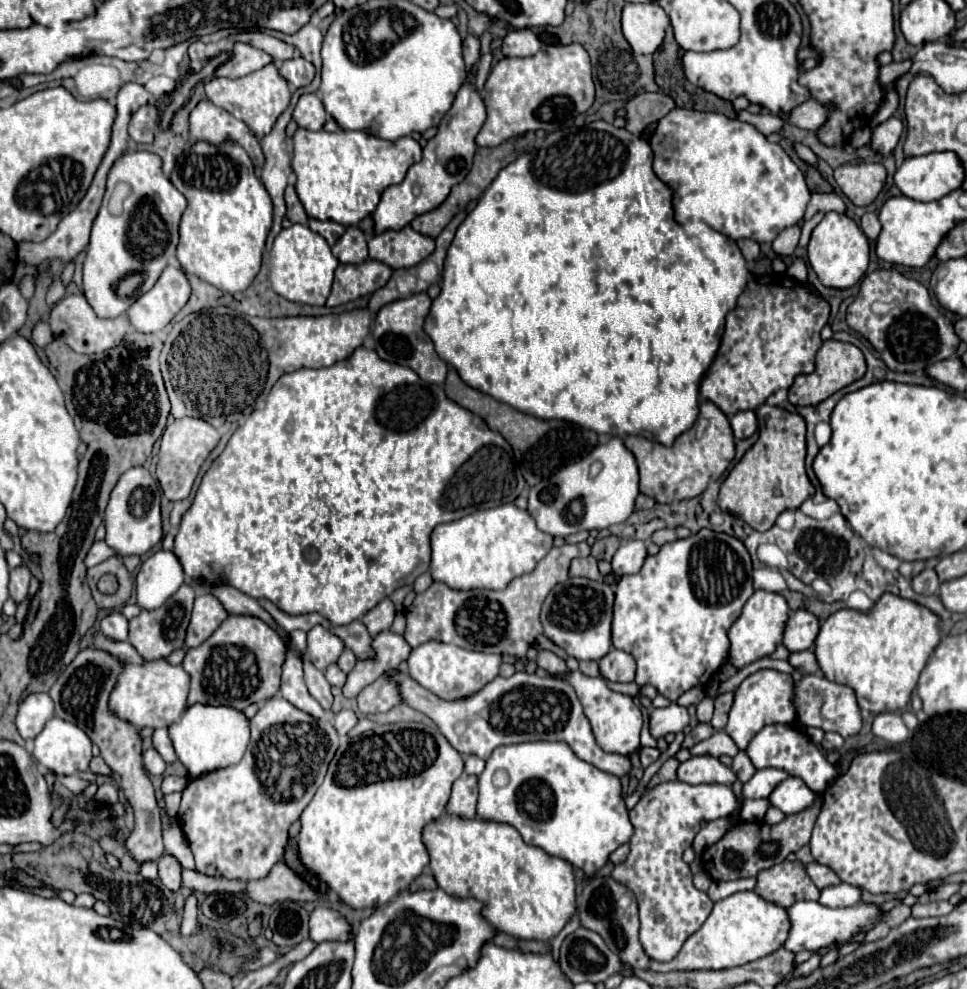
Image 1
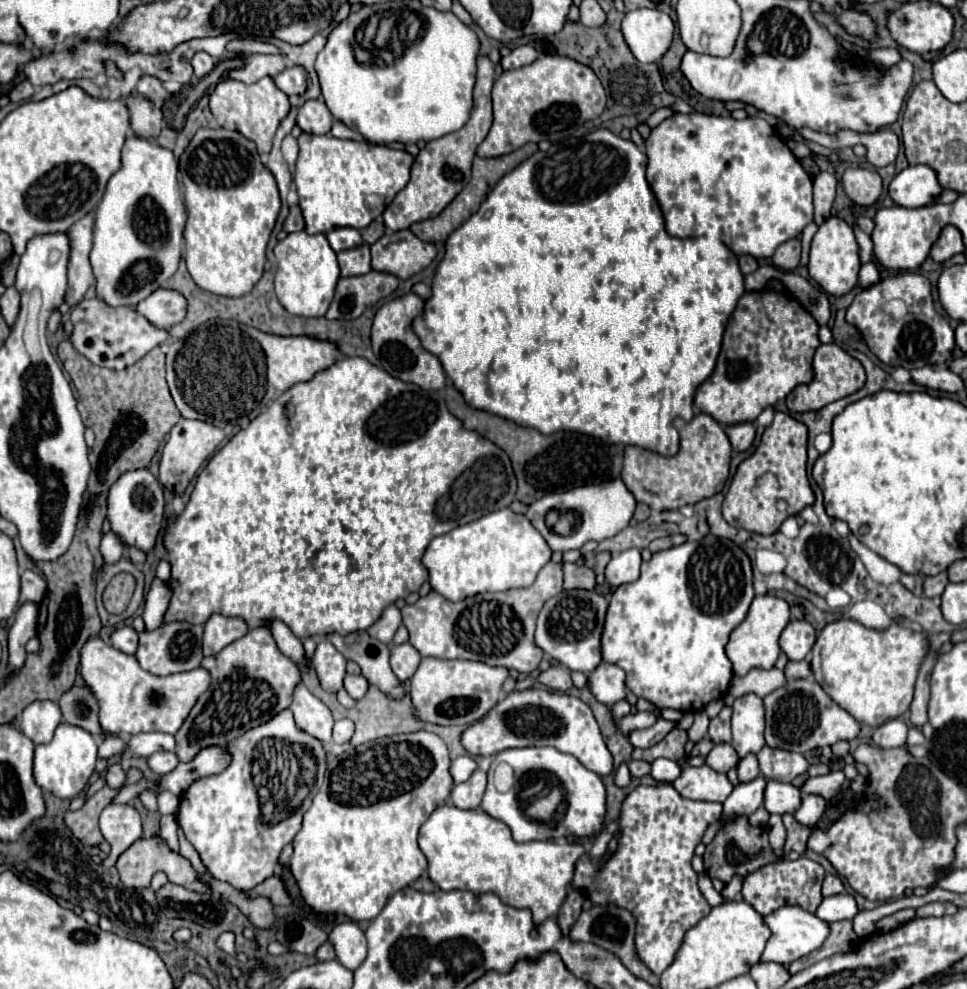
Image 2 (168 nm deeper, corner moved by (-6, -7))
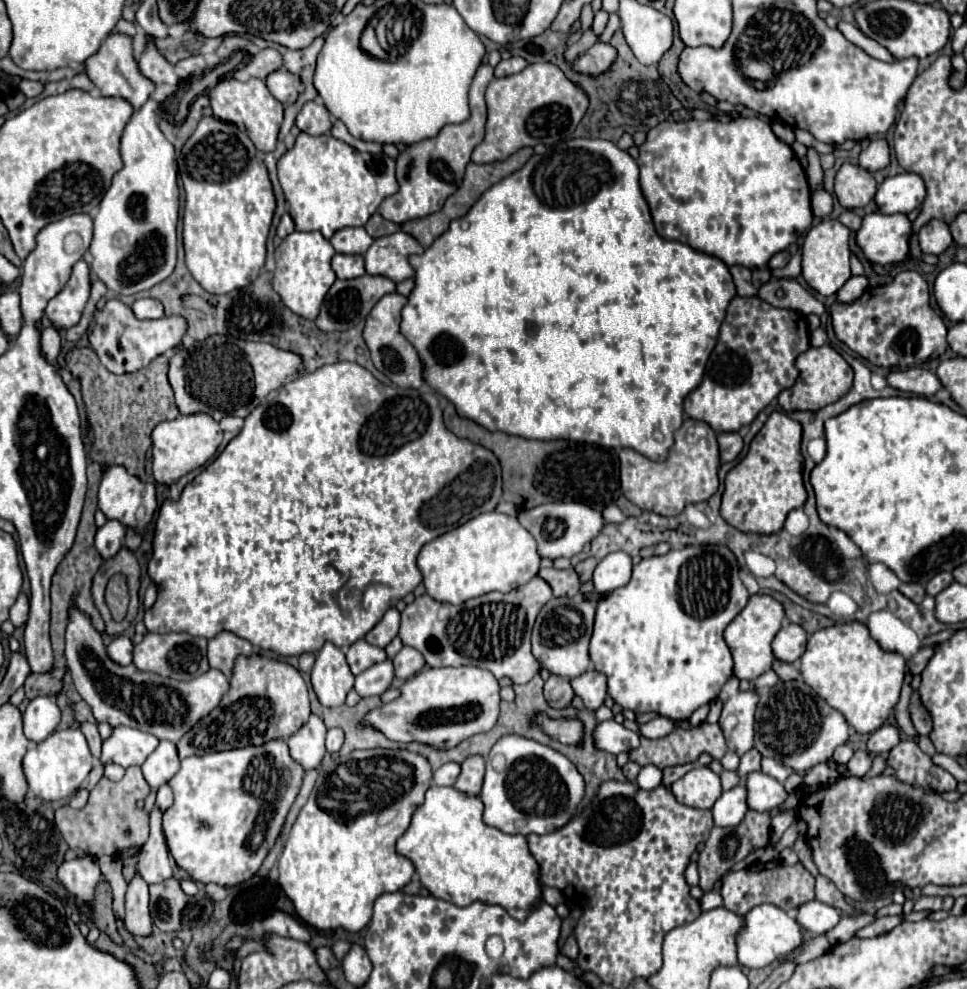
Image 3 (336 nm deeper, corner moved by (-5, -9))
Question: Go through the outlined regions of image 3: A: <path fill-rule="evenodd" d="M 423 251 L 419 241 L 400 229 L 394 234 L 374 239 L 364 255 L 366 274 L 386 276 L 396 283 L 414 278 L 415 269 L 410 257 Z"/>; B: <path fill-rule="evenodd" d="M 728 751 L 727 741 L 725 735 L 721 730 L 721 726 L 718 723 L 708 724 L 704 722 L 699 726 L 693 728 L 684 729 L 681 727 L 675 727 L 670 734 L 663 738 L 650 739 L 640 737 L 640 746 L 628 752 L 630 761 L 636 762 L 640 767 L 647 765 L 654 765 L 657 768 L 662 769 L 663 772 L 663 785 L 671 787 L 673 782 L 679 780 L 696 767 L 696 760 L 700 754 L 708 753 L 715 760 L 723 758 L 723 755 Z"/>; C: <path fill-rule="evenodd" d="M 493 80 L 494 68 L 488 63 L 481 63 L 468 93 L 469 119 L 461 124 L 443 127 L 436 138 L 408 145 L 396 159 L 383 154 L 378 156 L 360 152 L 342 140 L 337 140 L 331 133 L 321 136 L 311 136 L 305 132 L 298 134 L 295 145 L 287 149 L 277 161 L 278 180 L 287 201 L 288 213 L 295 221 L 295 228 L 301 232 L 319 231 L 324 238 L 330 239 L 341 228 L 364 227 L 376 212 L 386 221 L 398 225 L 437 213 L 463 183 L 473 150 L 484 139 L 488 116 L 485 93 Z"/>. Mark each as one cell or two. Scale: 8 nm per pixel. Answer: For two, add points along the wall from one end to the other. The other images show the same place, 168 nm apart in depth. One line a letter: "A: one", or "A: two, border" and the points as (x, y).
A: one
B: two, border (695, 761), (669, 765), (662, 769)
C: two, border (395, 159), (395, 178), (398, 183), (398, 189), (378, 205), (377, 211)

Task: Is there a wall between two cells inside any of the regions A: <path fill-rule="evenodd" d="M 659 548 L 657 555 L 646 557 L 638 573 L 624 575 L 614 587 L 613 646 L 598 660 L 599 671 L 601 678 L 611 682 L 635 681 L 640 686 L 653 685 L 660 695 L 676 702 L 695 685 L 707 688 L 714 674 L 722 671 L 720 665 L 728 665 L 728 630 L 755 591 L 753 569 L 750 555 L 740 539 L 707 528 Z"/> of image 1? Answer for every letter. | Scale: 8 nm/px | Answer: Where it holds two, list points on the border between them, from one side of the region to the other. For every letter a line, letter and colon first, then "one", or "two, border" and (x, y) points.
A: two, border (613, 647), (631, 654), (636, 665), (635, 680)

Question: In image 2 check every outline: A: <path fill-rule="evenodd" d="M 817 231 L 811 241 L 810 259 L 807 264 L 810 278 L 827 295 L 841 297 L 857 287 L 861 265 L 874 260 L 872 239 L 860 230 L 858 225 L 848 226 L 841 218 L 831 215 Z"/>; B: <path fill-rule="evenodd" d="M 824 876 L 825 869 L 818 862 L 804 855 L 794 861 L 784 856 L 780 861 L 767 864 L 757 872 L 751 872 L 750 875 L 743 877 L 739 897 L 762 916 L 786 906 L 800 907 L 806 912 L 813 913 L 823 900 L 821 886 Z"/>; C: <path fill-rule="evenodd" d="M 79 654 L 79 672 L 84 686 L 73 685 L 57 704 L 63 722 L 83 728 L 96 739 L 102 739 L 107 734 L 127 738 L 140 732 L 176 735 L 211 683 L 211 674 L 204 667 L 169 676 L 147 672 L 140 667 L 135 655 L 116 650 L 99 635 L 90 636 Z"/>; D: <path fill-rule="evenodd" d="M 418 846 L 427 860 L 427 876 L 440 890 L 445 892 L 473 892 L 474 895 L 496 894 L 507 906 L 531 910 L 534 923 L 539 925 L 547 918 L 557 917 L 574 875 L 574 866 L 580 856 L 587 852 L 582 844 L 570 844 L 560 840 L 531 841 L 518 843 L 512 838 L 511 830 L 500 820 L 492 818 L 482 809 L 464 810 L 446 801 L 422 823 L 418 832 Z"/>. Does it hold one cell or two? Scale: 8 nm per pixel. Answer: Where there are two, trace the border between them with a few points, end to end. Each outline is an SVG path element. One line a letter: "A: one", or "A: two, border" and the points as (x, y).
A: two, border (853, 227), (852, 231), (857, 243), (858, 258), (861, 264)
B: one
C: two, border (84, 684), (97, 702), (97, 719), (99, 727), (105, 734)
D: one

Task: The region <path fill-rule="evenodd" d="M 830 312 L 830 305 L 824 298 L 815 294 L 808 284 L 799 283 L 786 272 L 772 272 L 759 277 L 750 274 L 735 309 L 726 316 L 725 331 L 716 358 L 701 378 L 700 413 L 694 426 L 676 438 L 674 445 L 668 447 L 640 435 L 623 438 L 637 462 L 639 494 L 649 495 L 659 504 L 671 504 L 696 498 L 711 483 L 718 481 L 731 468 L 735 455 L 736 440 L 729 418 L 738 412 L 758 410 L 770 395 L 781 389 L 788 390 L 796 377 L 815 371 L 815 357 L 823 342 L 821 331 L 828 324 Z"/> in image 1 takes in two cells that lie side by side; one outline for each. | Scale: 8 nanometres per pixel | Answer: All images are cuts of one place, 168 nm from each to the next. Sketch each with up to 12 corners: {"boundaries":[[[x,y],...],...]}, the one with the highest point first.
{"boundaries":[[[750,274],[700,399],[728,418],[815,371],[830,305]],[[700,399],[694,426],[666,447],[623,438],[639,494],[698,497],[731,468],[728,416]]]}

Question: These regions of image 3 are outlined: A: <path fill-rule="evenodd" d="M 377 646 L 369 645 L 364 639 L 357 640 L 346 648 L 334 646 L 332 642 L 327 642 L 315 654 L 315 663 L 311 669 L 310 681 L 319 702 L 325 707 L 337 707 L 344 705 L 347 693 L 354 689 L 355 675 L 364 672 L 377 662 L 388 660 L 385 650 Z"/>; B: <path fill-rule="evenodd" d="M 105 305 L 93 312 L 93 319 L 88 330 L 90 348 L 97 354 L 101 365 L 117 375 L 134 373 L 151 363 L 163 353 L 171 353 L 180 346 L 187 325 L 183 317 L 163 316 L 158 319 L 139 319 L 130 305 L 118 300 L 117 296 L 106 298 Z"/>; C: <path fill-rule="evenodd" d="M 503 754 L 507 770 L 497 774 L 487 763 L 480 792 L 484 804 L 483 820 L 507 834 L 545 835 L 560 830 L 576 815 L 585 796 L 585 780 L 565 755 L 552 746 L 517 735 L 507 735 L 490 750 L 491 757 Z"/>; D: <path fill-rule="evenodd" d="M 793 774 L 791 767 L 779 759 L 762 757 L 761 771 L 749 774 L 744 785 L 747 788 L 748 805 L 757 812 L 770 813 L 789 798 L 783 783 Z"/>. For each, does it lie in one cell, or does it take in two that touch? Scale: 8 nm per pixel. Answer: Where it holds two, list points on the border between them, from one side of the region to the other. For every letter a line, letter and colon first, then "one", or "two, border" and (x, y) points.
A: two, border (344, 648), (345, 660), (354, 675)
B: one
C: one
D: two, border (759, 771), (774, 777), (782, 783)

